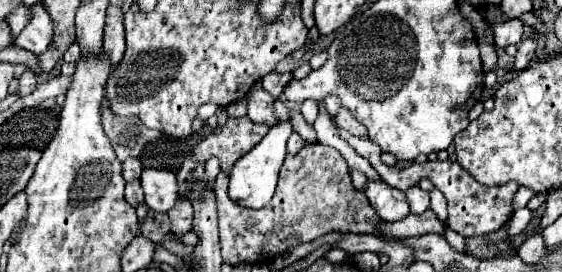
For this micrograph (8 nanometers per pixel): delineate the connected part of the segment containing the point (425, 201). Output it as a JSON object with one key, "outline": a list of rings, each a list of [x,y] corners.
{"outline":[[[418,185],[416,187],[410,187],[408,191],[404,191],[406,199],[408,199],[408,205],[410,205],[410,211],[414,215],[420,215],[424,213],[428,207],[430,207],[430,197],[426,191],[422,191]]]}

